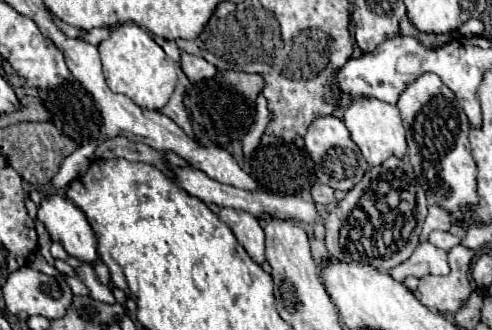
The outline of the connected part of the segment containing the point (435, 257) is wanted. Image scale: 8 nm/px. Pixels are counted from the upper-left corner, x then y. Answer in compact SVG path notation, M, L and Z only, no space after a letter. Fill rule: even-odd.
M429 241L419 243L419 247L413 251L413 255L393 267L389 275L403 283L407 277L425 277L425 275L447 275L449 265L447 265L447 253L441 251L439 247L431 245Z

